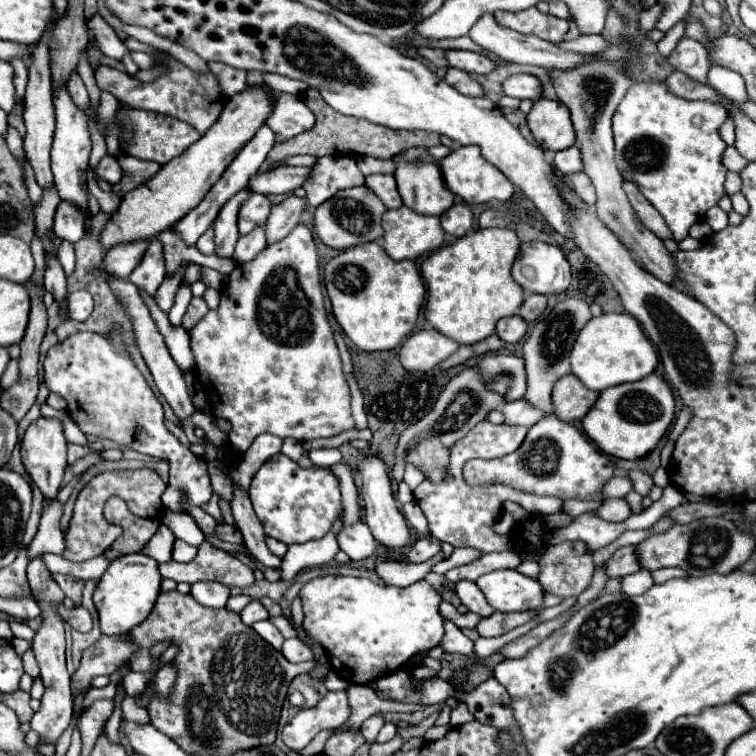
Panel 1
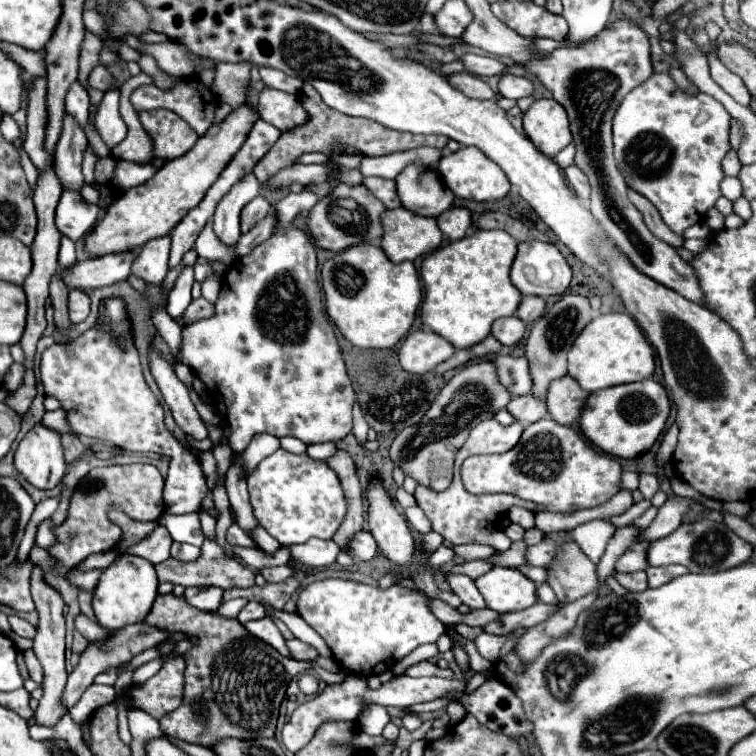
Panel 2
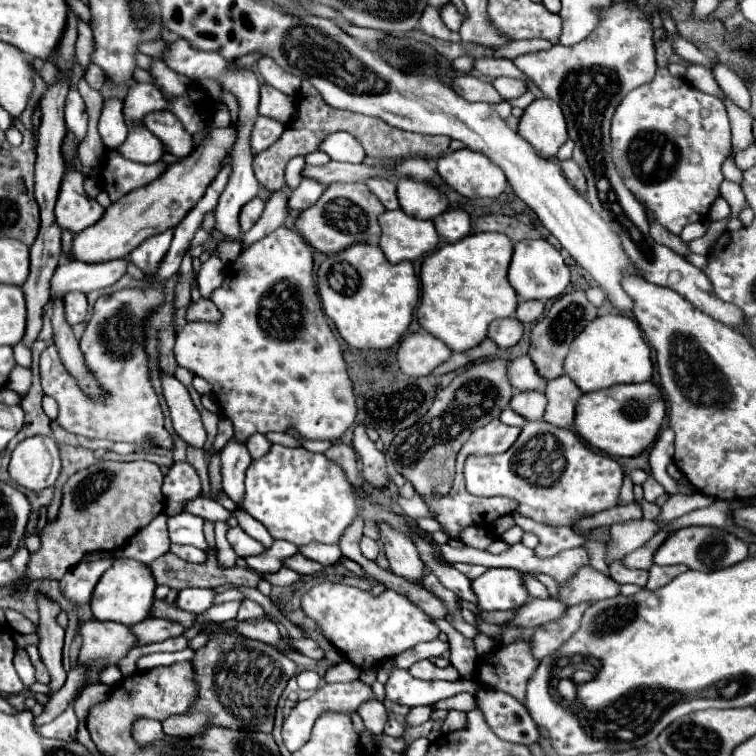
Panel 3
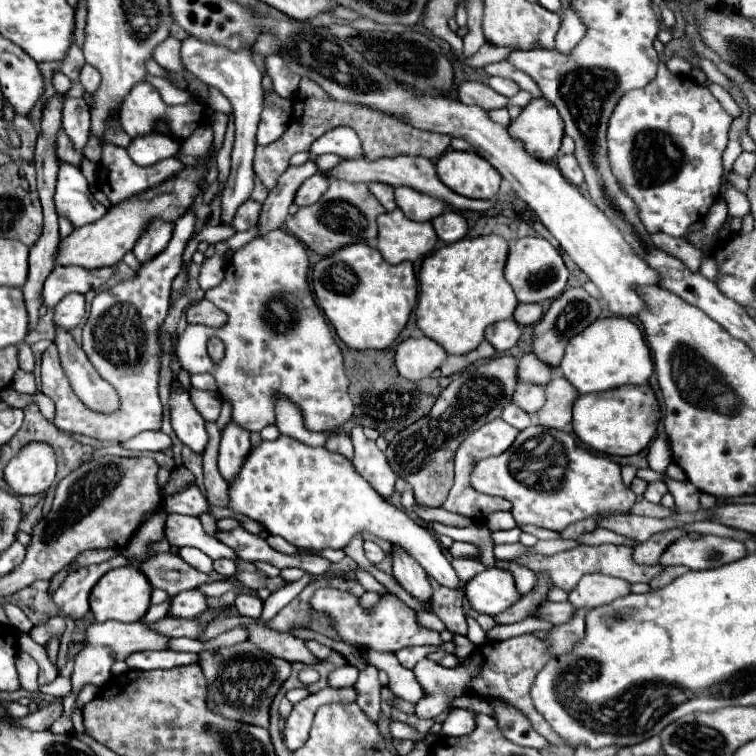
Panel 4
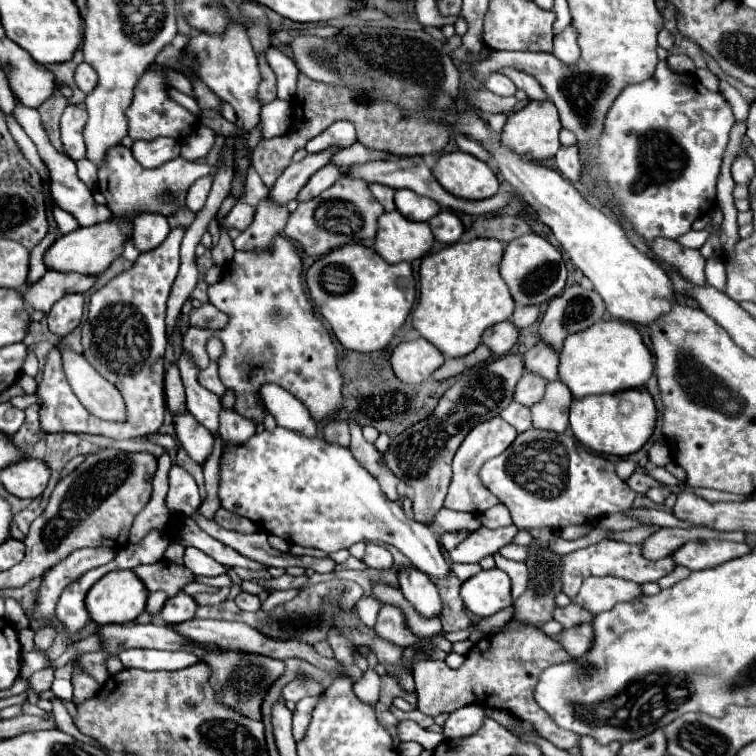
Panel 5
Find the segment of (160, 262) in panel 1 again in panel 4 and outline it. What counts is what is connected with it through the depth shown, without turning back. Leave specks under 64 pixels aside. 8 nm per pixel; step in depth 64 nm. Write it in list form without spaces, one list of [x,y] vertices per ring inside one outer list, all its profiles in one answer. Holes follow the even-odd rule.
[[[154,220],[146,232],[140,236],[140,240],[136,242],[134,246],[134,256],[138,258],[140,264],[148,262],[148,258],[156,258],[166,246],[168,246],[168,240],[172,238],[172,230],[174,230],[174,224],[166,224],[162,220]]]

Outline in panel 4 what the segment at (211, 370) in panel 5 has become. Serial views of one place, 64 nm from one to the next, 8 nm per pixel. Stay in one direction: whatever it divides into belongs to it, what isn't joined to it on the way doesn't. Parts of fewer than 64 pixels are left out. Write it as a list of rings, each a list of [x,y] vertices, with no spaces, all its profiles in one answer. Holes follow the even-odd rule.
[[[194,374],[192,386],[198,388],[198,390],[216,390],[216,382],[212,380],[210,374]]]

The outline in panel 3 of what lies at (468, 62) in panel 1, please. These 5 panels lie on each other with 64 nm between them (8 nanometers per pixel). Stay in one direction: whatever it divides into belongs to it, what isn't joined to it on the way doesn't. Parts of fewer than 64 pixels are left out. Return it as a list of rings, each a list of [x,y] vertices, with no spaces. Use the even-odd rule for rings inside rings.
[[[476,58],[474,60],[474,70],[482,76],[498,78],[498,76],[510,76],[518,80],[526,80],[526,76],[512,64],[512,60],[506,58]]]

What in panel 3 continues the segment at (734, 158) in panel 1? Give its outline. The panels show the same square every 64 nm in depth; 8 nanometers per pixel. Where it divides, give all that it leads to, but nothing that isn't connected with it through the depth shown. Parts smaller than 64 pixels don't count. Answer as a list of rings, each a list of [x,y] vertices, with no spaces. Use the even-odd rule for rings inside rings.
[[[724,161],[722,165],[722,172],[723,172],[723,175],[727,179],[733,182],[736,182],[738,184],[741,184],[742,183],[742,171],[736,168],[738,167],[736,166],[734,161]]]

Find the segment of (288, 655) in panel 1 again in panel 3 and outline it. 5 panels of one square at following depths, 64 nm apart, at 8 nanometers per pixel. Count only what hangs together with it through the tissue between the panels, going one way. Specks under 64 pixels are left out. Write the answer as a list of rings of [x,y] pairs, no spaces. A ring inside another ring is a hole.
[[[300,638],[300,640],[290,640],[290,644],[304,656],[308,658],[314,658],[314,660],[322,660],[324,658],[324,652],[322,648],[314,642],[314,640],[306,640],[306,638]]]

